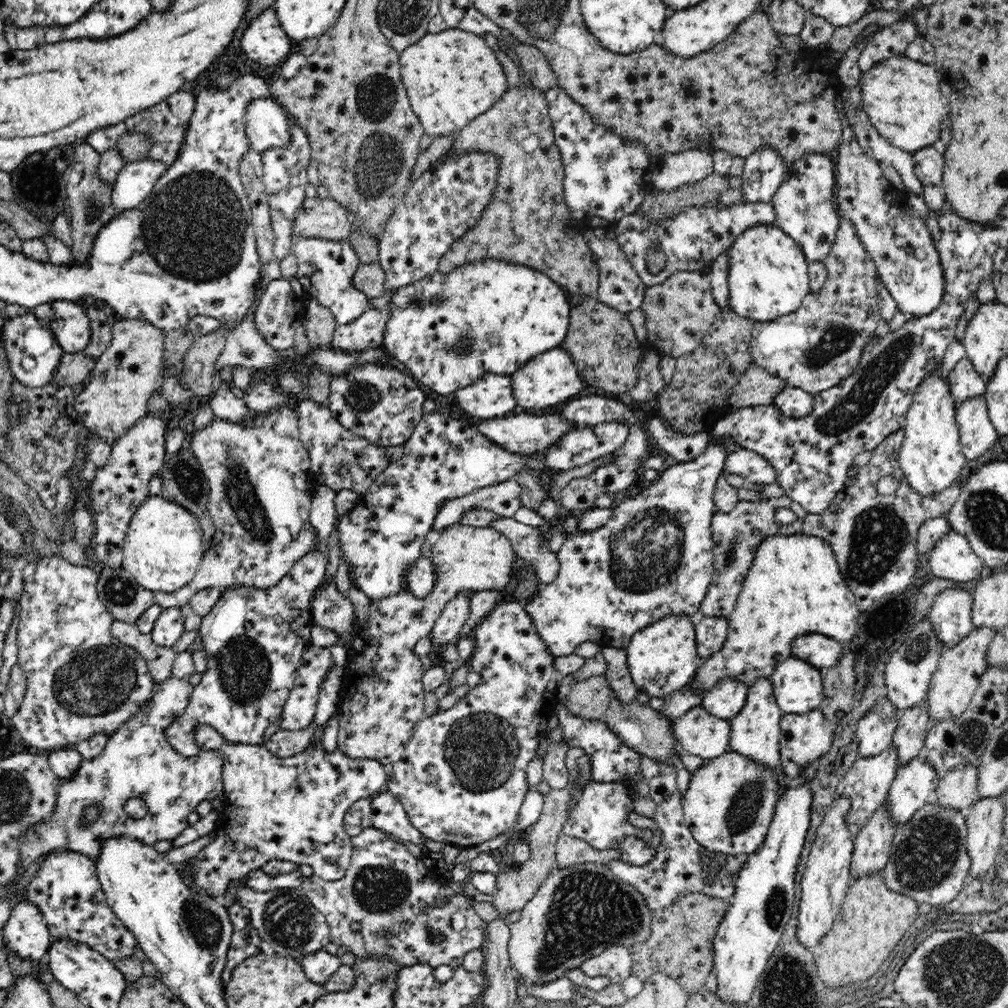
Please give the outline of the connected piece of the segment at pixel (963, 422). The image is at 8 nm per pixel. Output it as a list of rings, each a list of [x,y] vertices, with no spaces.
[[[984,396],[960,404],[955,416],[966,460],[980,458],[1000,438],[990,422]]]

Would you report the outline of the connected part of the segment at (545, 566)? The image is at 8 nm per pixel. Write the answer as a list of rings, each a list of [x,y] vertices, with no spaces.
[[[502,517],[492,522],[492,527],[508,538],[515,552],[532,568],[538,582],[548,584],[558,576],[557,553],[551,549],[548,536],[538,527],[521,524],[512,517]]]

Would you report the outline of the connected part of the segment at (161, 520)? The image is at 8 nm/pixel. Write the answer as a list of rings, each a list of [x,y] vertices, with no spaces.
[[[148,495],[137,509],[123,540],[124,567],[142,587],[174,592],[186,587],[203,561],[202,527],[186,508],[157,495]]]

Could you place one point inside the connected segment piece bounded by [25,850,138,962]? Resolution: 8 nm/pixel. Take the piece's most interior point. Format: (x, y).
(66, 889)

